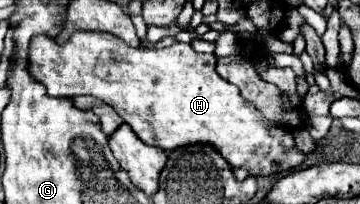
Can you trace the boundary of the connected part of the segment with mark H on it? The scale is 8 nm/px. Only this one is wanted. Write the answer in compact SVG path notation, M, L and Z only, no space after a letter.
M75 30L65 44L57 44L49 36L35 36L29 44L29 74L37 82L45 84L49 96L69 98L87 94L99 98L109 104L145 144L173 150L177 146L187 146L193 142L209 142L231 164L237 180L245 180L249 174L269 176L299 166L305 160L305 154L295 148L291 132L277 124L273 124L271 130L271 122L267 122L253 104L239 96L239 88L229 84L215 72L215 62L217 60L213 54L197 54L191 44L173 44L171 48L161 50L131 48L113 34L89 30Z

